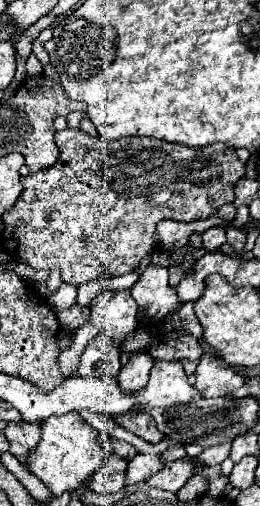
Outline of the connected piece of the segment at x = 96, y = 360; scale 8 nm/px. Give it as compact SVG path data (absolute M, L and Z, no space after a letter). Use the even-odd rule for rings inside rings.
M95 336L89 340L77 368L77 376L117 376L121 370L119 346L109 336Z

